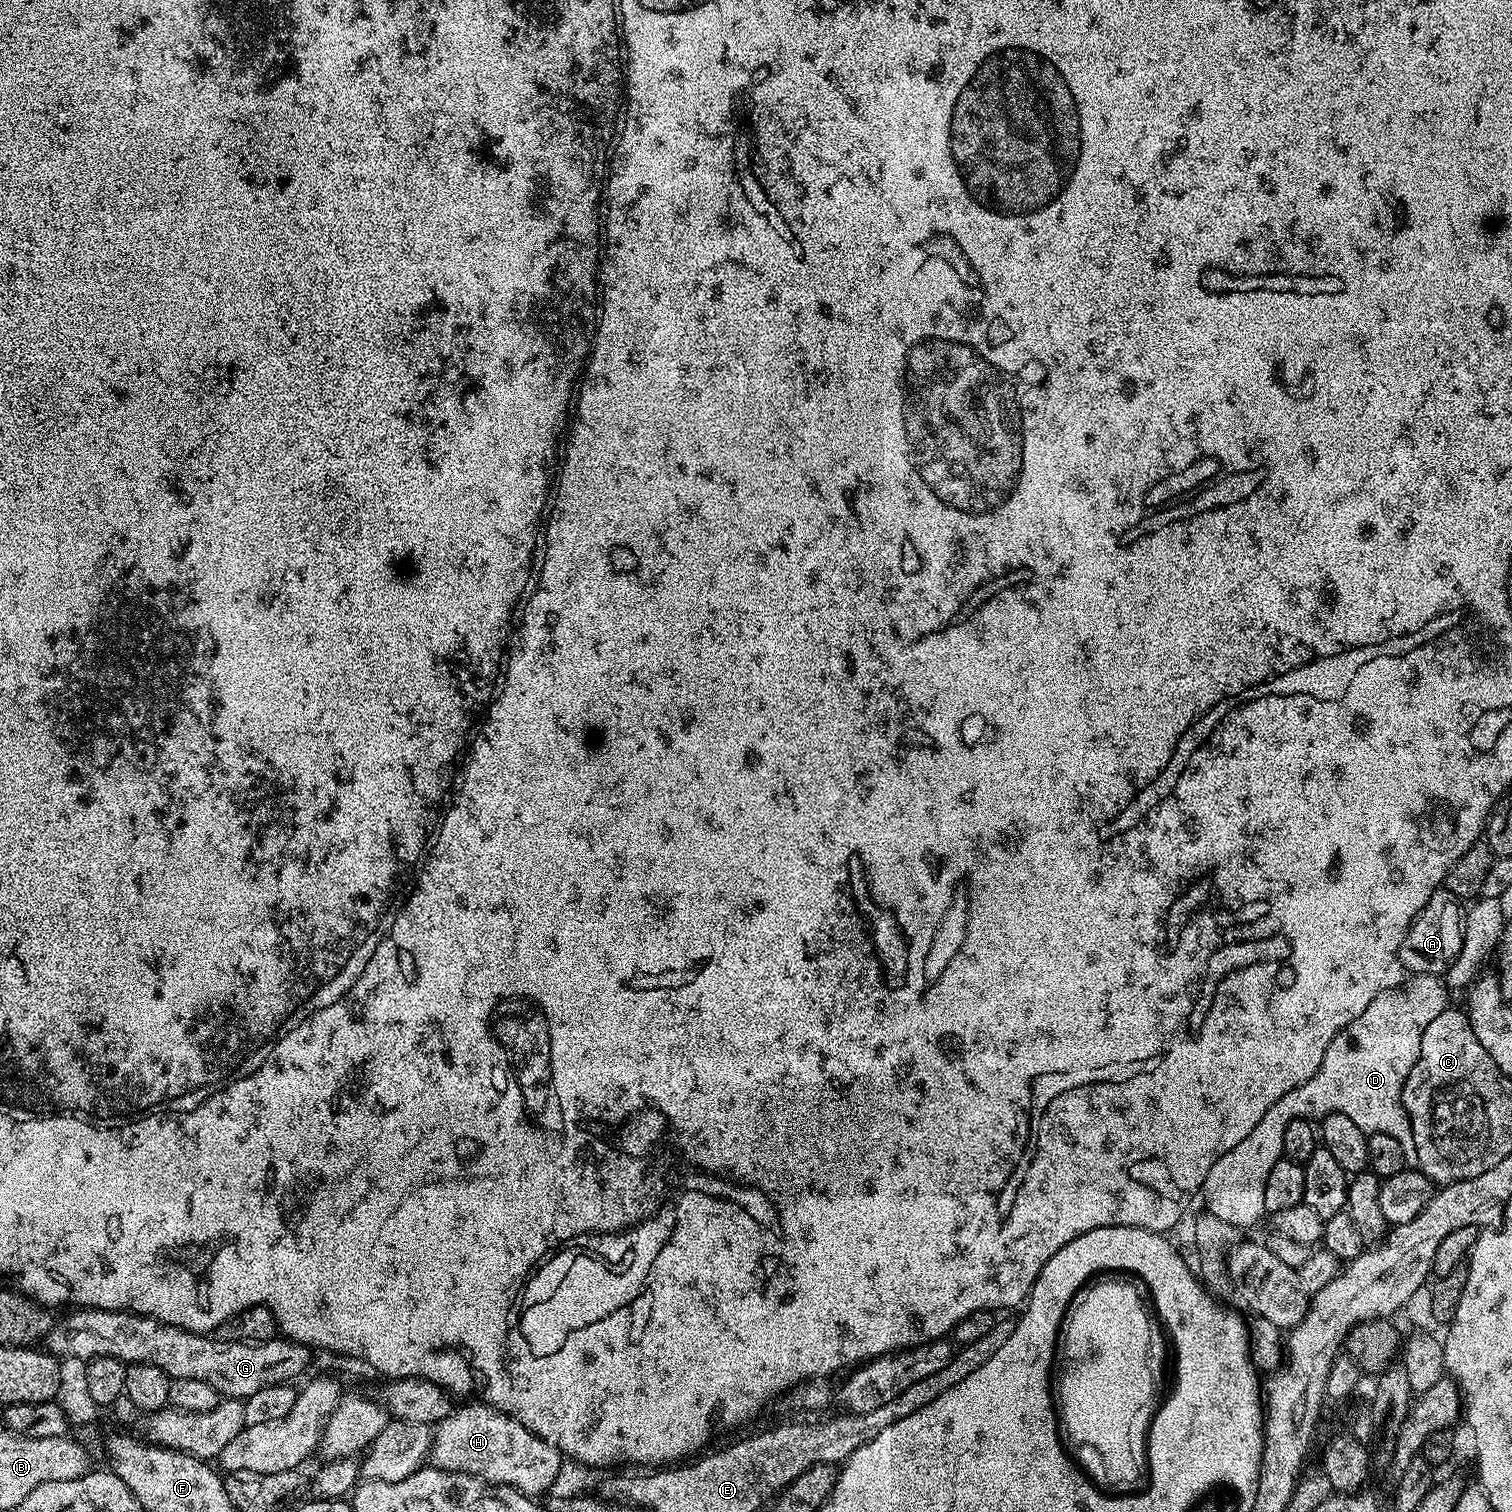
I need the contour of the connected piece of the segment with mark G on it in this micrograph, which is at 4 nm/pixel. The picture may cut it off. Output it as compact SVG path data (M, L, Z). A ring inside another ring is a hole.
M81 1308L79 1310L72 1310L65 1320L57 1319L51 1330L46 1337L47 1351L51 1352L53 1356L57 1358L65 1358L64 1356L73 1356L76 1360L81 1362L87 1362L94 1358L118 1358L123 1364L149 1364L150 1366L158 1366L158 1370L162 1370L172 1380L178 1378L198 1378L198 1382L206 1382L206 1386L214 1386L214 1390L218 1390L218 1394L222 1398L229 1400L239 1400L241 1402L247 1400L250 1394L258 1394L258 1390L266 1390L266 1386L274 1386L275 1384L286 1384L295 1381L295 1376L300 1376L308 1368L308 1355L310 1355L310 1349L306 1344L295 1344L287 1338L277 1338L275 1340L267 1340L261 1344L239 1344L238 1342L230 1342L229 1340L222 1340L219 1338L213 1338L211 1335L203 1332L191 1332L185 1328L179 1328L178 1326L170 1326L166 1322L161 1320L155 1320L149 1316L140 1316L137 1312L111 1312L110 1310L102 1310L101 1308Z

